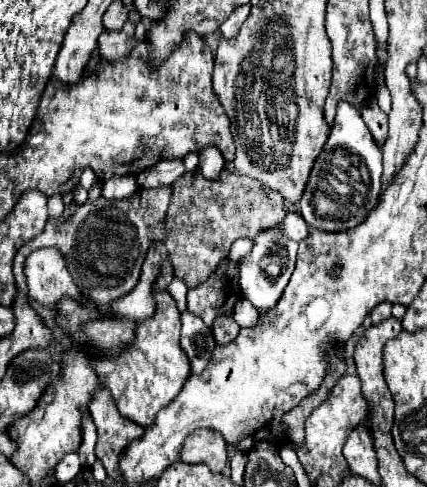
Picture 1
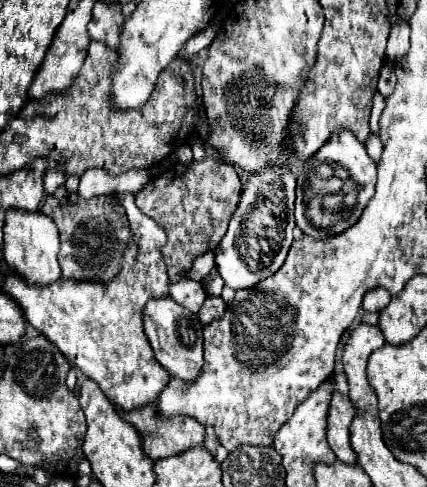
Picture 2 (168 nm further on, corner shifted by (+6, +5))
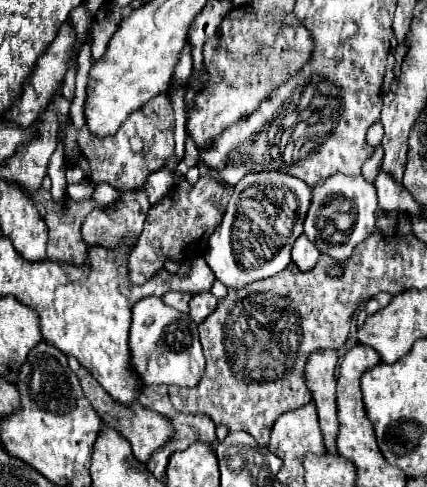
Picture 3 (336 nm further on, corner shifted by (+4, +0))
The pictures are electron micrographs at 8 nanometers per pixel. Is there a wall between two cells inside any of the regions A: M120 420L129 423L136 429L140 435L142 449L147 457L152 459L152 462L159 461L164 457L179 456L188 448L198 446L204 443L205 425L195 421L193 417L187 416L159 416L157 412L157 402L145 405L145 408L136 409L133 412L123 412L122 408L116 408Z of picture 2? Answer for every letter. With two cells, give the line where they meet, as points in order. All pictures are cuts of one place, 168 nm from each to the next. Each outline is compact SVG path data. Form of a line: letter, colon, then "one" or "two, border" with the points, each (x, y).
A: one

